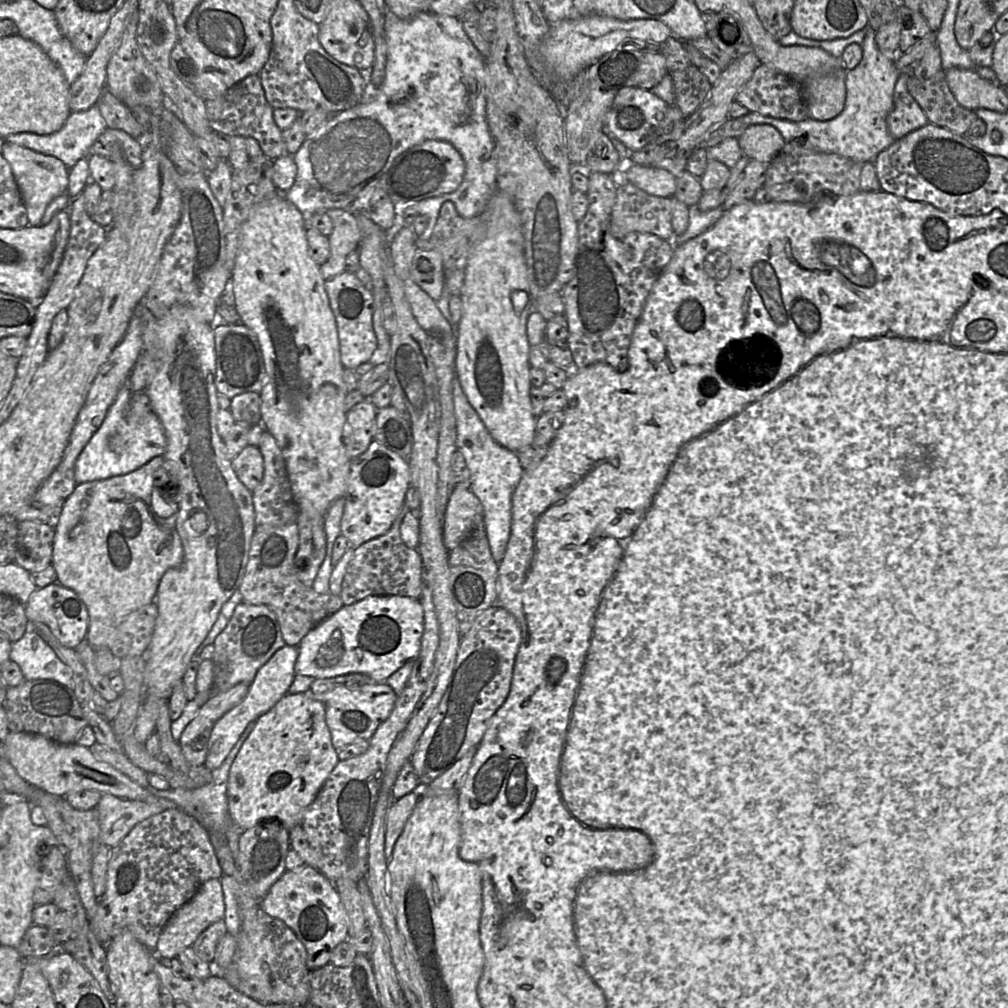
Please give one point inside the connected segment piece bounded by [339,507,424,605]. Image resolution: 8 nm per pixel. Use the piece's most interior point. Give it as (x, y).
(384, 565)

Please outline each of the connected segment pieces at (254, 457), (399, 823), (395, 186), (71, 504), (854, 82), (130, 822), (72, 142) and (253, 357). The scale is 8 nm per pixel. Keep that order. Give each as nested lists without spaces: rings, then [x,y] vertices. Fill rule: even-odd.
[[[247,445],[231,460],[231,466],[238,479],[253,492],[264,475],[263,456],[255,445]]]
[[[411,792],[399,799],[393,799],[386,815],[385,856],[389,859],[404,826],[412,814],[417,802],[423,797]]]
[[[426,140],[398,156],[385,174],[384,191],[394,204],[411,205],[454,192],[465,176],[465,161],[449,142]]]
[[[157,456],[128,474],[79,484],[55,519],[51,565],[56,571],[57,583],[75,591],[85,603],[89,614],[85,640],[95,650],[110,648],[123,619],[153,602],[162,576],[183,561],[183,548],[176,530],[176,511],[173,515],[166,515],[154,502],[154,487],[161,484],[163,476],[161,466],[170,471],[164,457]]]
[[[867,26],[864,30],[859,30],[848,37],[839,38],[835,40],[807,39],[791,31],[789,34],[783,36],[777,41],[782,46],[787,46],[787,47],[805,46],[805,47],[821,48],[826,52],[830,53],[831,55],[833,55],[834,57],[838,57],[838,58],[840,58],[840,56],[842,55],[843,51],[847,46],[852,44],[861,44],[863,49],[862,59],[855,68],[847,71],[846,74],[846,80],[845,80],[846,100],[843,111],[836,117],[826,121],[819,121],[808,117],[802,121],[794,122],[784,119],[777,119],[768,116],[763,116],[761,114],[754,112],[749,112],[748,114],[735,119],[740,119],[742,122],[745,122],[749,125],[753,125],[753,124],[771,125],[781,133],[786,143],[793,141],[795,139],[804,139],[812,147],[818,148],[822,152],[838,154],[840,156],[843,156],[845,158],[860,163],[874,162],[875,158],[878,156],[878,154],[881,151],[885,150],[896,141],[895,138],[890,134],[886,122],[887,115],[893,107],[894,88],[899,76],[899,72],[897,71],[895,66],[896,57],[891,57],[889,55],[886,55],[878,49],[875,41],[875,31],[873,31],[870,26]]]
[[[102,793],[98,805],[94,808],[99,817],[100,843],[115,847],[141,821],[176,807],[174,802],[165,798],[150,804]]]
[[[98,104],[85,111],[72,111],[62,128],[49,135],[35,133],[15,133],[4,138],[5,143],[12,143],[34,150],[36,152],[50,155],[60,159],[69,169],[83,158],[87,158],[90,147],[107,129]]]
[[[242,323],[214,327],[216,369],[215,386],[226,398],[245,392],[260,393],[267,380],[265,361],[256,334]]]

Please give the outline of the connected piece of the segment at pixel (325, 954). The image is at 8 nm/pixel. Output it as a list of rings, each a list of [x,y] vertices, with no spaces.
[[[303,864],[287,870],[260,901],[260,910],[280,919],[293,930],[306,949],[306,965],[314,970],[330,961],[333,949],[348,939],[348,918],[333,882],[314,867]]]

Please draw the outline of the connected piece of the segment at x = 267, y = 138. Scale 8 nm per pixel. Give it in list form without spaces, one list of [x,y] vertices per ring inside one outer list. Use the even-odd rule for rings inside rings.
[[[250,75],[229,88],[217,99],[206,102],[206,114],[210,129],[219,135],[252,137],[257,140],[265,156],[276,159],[287,155],[282,130],[276,125],[274,109],[265,98],[259,75]]]

